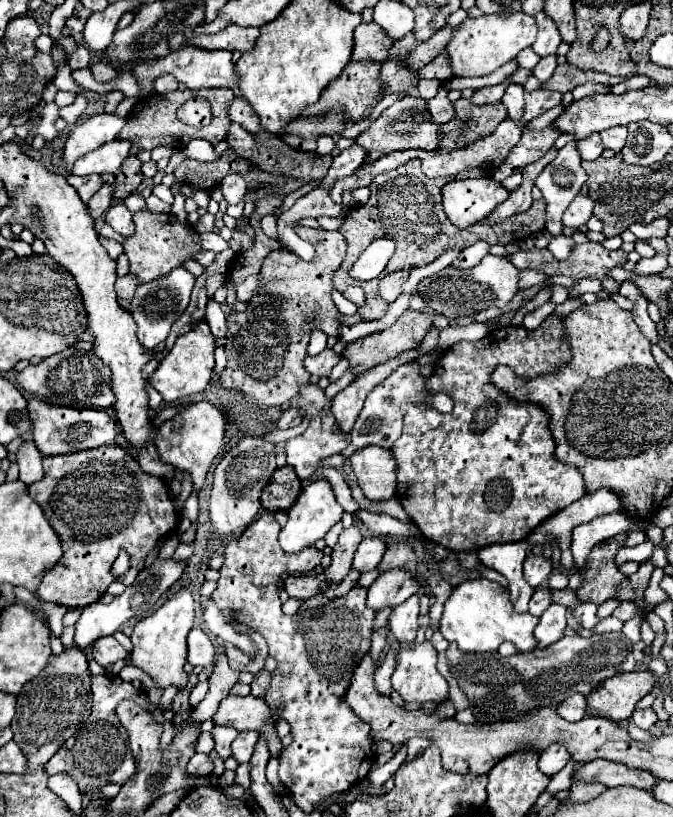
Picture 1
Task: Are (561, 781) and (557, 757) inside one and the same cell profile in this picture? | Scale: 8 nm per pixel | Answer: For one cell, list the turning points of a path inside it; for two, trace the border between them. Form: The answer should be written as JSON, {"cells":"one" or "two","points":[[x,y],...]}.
{"cells":"two","points":[[550,777],[559,774],[567,766],[567,763],[570,759]]}

